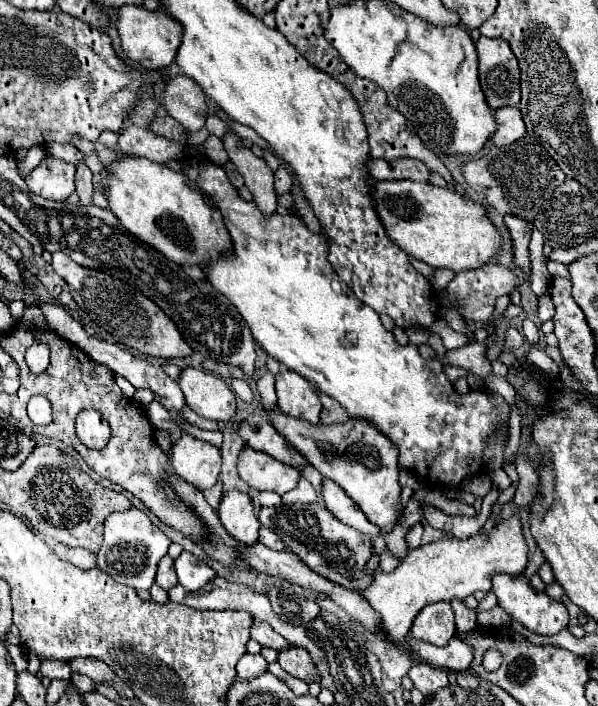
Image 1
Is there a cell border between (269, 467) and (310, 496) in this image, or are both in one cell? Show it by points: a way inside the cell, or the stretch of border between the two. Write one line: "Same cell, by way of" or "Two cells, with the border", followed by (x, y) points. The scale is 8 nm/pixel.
Two cells, with the border (281, 497), (284, 494), (291, 492), (294, 488), (296, 488), (296, 486), (298, 485), (298, 480), (301, 478), (301, 476)

